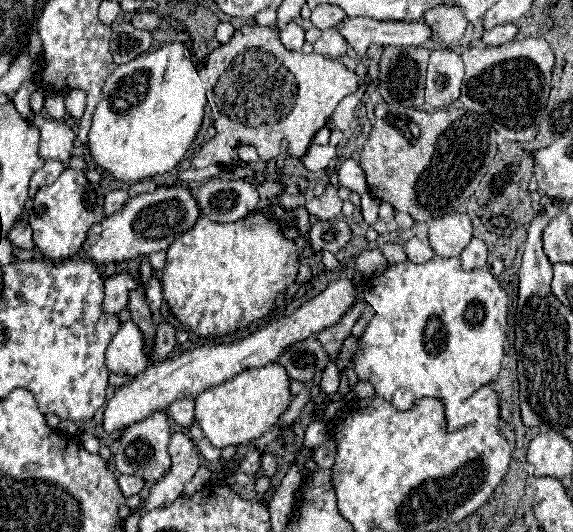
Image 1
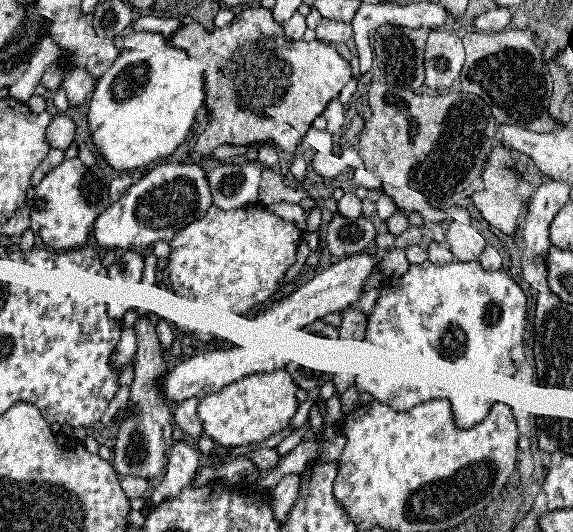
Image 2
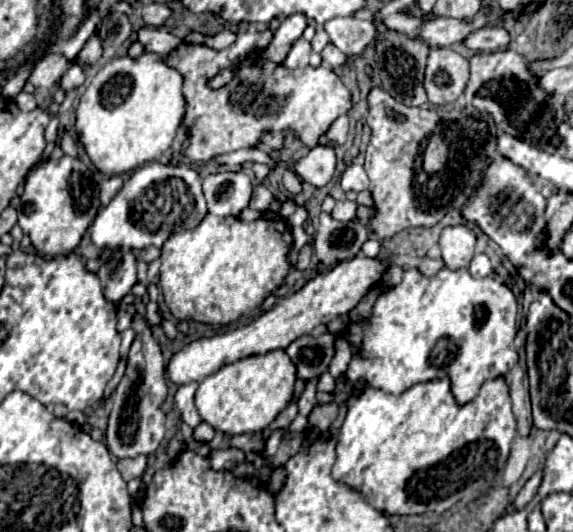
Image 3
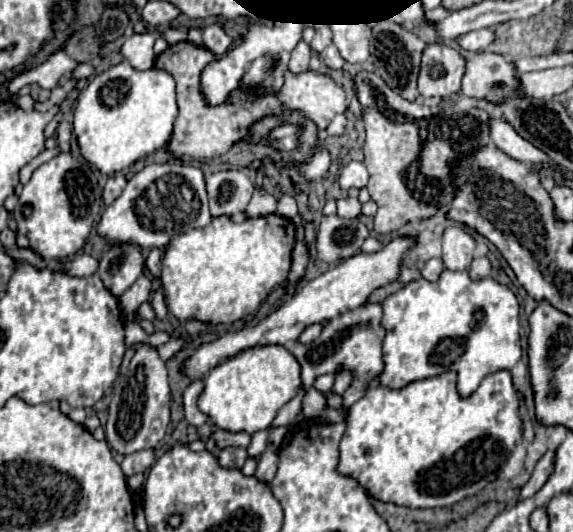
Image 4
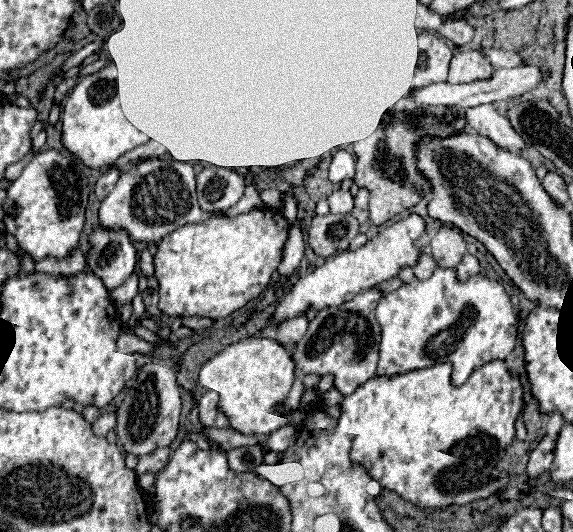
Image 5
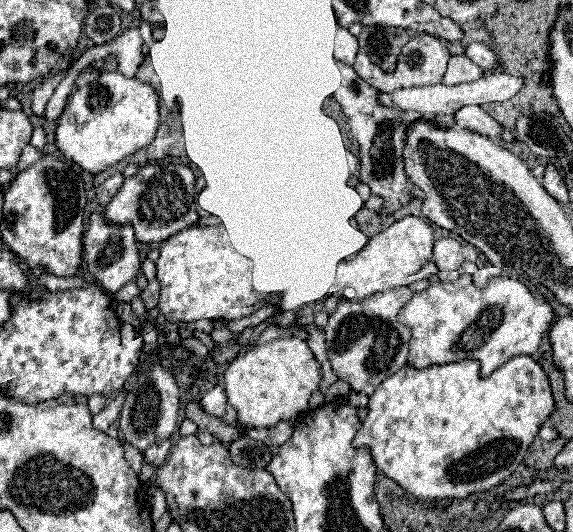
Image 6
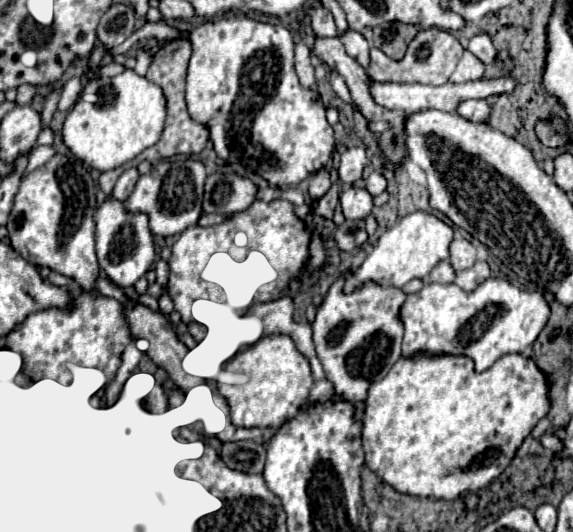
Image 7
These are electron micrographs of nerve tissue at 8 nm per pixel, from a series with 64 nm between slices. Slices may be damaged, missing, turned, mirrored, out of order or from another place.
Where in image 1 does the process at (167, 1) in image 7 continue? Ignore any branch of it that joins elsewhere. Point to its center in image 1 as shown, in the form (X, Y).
(148, 21)

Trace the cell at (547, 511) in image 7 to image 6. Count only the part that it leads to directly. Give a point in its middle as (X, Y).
(555, 513)

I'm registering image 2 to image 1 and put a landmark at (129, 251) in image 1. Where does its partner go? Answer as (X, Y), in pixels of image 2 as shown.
(132, 238)

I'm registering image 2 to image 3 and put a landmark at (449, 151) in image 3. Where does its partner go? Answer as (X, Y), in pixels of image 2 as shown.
(443, 132)

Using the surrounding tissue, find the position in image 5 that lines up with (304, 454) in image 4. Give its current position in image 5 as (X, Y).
(314, 457)

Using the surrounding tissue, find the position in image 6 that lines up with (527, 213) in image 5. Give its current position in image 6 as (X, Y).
(526, 218)

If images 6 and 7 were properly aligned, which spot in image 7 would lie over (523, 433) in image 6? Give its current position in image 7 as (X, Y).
(512, 435)

